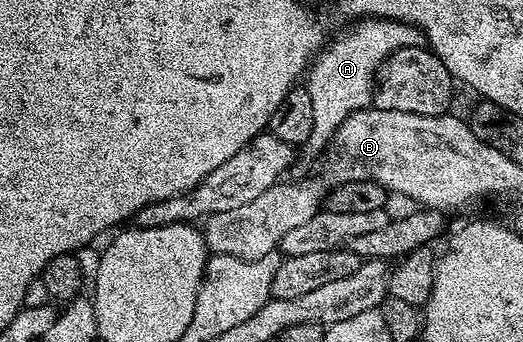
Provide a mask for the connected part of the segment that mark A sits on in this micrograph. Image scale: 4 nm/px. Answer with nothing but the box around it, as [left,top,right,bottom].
[304,17,424,155]

